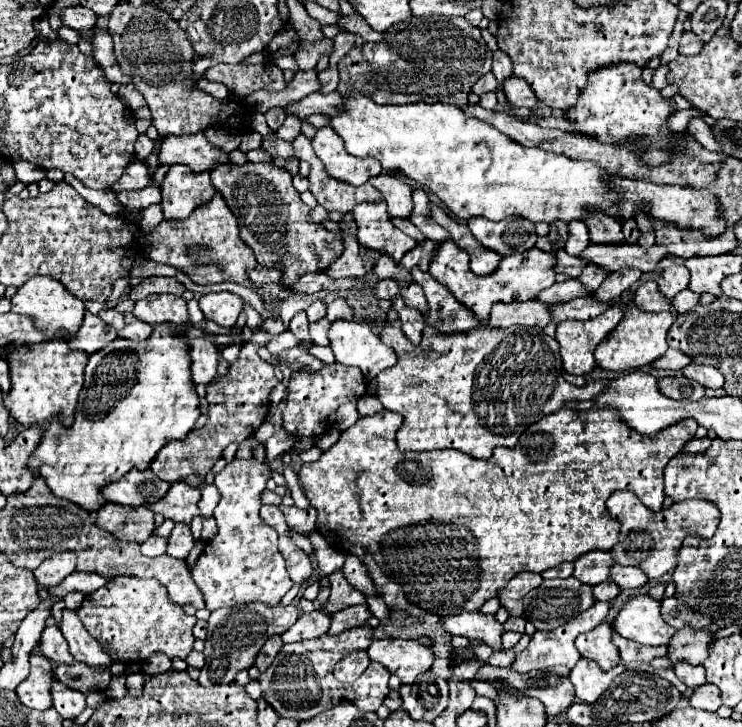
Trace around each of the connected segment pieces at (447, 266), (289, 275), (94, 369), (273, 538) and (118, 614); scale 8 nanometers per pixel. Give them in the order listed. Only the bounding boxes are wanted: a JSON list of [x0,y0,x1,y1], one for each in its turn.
[[429,240,555,322],[211,162,341,286],[29,322,201,512],[191,460,293,612],[77,576,195,662]]

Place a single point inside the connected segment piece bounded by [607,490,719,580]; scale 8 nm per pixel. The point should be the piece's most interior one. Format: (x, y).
(650, 540)

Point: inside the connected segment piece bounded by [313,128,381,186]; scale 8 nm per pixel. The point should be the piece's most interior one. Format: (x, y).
(328, 146)

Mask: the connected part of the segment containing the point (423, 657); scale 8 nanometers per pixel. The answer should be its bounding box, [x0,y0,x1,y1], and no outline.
[367,638,433,684]

